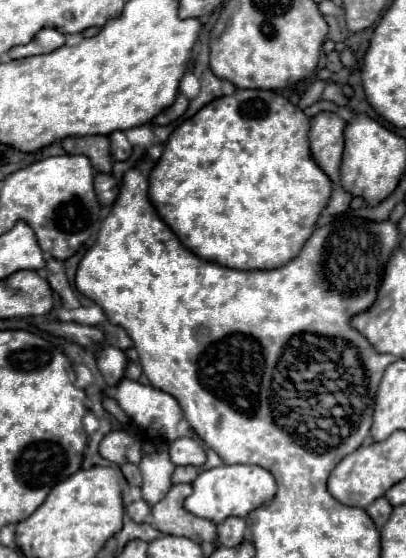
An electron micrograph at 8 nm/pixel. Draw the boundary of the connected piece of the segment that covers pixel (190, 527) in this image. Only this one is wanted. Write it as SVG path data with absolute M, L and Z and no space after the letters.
M173 484L171 490L151 506L151 526L163 534L185 536L195 542L215 540L217 526L211 520L199 518L183 508L185 498L191 494L191 484Z

